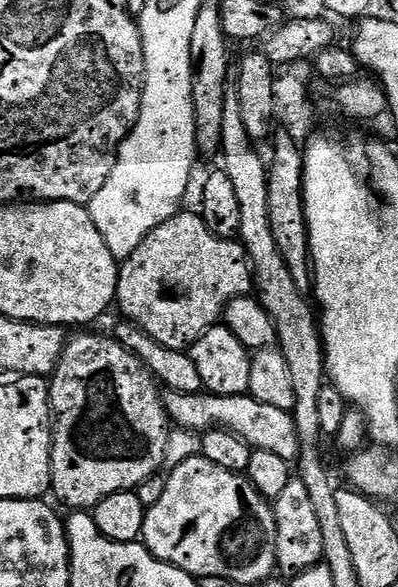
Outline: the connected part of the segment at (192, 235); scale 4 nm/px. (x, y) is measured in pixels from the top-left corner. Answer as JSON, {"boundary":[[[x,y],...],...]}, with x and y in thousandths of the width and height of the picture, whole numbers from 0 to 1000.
{"boundary":[[[452,358],[442,361],[435,371],[425,371],[412,382],[384,390],[364,405],[364,412],[354,412],[354,419],[344,419],[344,426],[334,426],[334,433],[324,433],[324,440],[302,448],[299,479],[294,480],[289,509],[294,513],[294,525],[309,530],[307,543],[312,547],[339,552],[364,569],[374,569],[374,576],[405,583],[405,589],[415,589],[425,596],[470,600],[495,583],[495,576],[505,576],[505,569],[515,569],[553,550],[560,526],[570,523],[575,514],[585,514],[601,504],[623,503],[633,496],[633,491],[636,465],[631,460],[631,445],[621,441],[621,428],[611,424],[608,414],[598,407],[568,409],[553,402],[540,402],[535,392],[525,392],[525,385],[515,385],[508,366],[490,363],[487,368],[480,361]]]}

